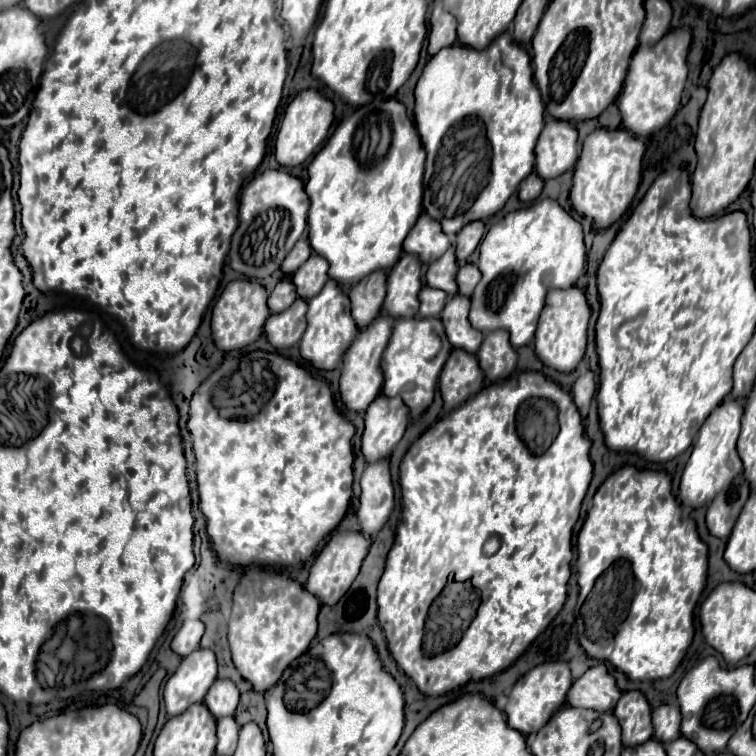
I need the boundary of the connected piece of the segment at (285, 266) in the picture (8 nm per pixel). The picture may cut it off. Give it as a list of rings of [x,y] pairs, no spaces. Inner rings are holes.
[[[307,232],[301,236],[301,240],[297,240],[297,244],[291,248],[289,256],[285,256],[283,264],[281,264],[281,270],[283,274],[293,274],[311,254],[311,246],[307,242]]]

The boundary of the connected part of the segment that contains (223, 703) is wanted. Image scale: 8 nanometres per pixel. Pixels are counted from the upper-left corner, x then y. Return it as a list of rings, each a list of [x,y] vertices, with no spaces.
[[[217,678],[213,682],[213,688],[209,688],[209,696],[205,696],[203,702],[215,718],[233,716],[239,702],[239,690],[231,680]]]

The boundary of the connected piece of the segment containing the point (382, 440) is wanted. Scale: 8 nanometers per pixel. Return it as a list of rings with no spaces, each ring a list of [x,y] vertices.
[[[377,394],[377,400],[365,412],[365,432],[361,438],[367,462],[387,458],[393,452],[411,420],[409,414],[409,406],[403,400],[385,400],[385,396]]]

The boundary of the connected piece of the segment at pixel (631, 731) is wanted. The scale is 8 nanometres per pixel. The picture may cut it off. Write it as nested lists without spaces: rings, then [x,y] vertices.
[[[627,690],[617,700],[613,714],[617,716],[621,730],[623,730],[623,744],[635,746],[643,744],[653,736],[651,724],[651,706],[645,700],[641,690]]]

